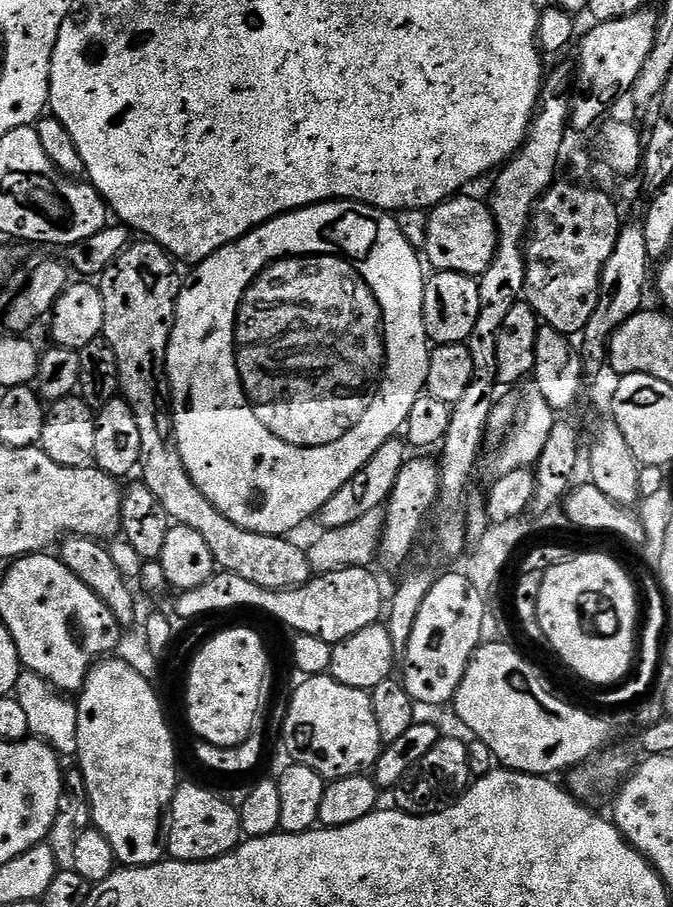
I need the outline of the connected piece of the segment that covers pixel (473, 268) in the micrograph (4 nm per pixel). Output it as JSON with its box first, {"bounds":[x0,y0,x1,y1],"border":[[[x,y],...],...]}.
{"bounds":[422,194,498,278],"border":[[[457,194],[428,212],[426,246],[422,252],[427,263],[432,263],[431,267],[437,272],[457,272],[479,278],[483,272],[490,270],[490,262],[494,262],[498,234],[491,207],[485,201],[483,204],[468,195]]]}

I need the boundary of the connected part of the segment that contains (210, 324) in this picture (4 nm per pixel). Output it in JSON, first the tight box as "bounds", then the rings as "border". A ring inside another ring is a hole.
{"bounds":[168,200,430,536],"border":[[[325,200],[322,204],[311,204],[309,208],[297,208],[294,212],[286,212],[282,216],[275,216],[272,220],[259,224],[242,238],[238,238],[234,242],[222,246],[222,250],[210,254],[210,258],[200,261],[189,271],[192,273],[189,274],[188,280],[186,276],[183,281],[180,296],[176,300],[176,321],[170,334],[168,391],[172,410],[172,429],[176,431],[180,457],[194,486],[198,486],[198,490],[202,490],[202,494],[206,494],[209,502],[222,514],[226,514],[226,518],[230,518],[230,522],[258,534],[288,536],[295,528],[302,527],[311,516],[313,519],[319,513],[320,508],[326,506],[326,502],[330,502],[330,498],[334,498],[334,494],[338,494],[338,490],[342,490],[342,486],[346,486],[346,482],[350,482],[350,478],[354,478],[354,474],[363,470],[366,462],[370,462],[370,458],[374,458],[374,454],[378,454],[378,450],[382,450],[382,446],[386,446],[386,442],[397,439],[406,418],[410,418],[410,409],[413,408],[414,402],[418,402],[418,398],[425,395],[428,387],[430,341],[426,334],[426,322],[424,321],[426,271],[424,272],[423,267],[425,268],[425,265],[422,263],[421,253],[412,248],[410,242],[406,242],[406,238],[402,238],[402,230],[398,230],[395,215],[384,212],[380,208],[371,208],[368,204],[360,204],[356,200]],[[280,252],[348,252],[348,256],[353,256],[359,262],[360,272],[364,272],[364,276],[368,276],[368,280],[372,280],[372,288],[376,288],[376,296],[380,296],[380,304],[384,304],[384,316],[388,316],[388,384],[384,384],[384,392],[380,392],[380,400],[376,400],[376,404],[372,404],[368,416],[364,416],[364,421],[358,425],[356,432],[352,432],[352,436],[340,440],[340,444],[332,444],[332,448],[323,448],[317,452],[302,450],[298,446],[289,446],[287,442],[274,438],[274,434],[270,434],[270,430],[266,430],[266,426],[262,426],[262,422],[258,422],[258,414],[254,414],[254,410],[250,406],[236,365],[236,315],[240,309],[242,294],[246,294],[248,280],[252,280],[252,276],[256,276],[256,268],[260,268],[260,264],[264,264],[264,260],[272,260],[272,256],[280,256]]]}

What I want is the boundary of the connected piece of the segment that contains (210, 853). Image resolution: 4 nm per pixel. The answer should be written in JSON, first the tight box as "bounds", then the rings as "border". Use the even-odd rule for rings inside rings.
{"bounds":[166,783,241,860],"border":[[[181,783],[166,820],[166,852],[173,860],[213,860],[233,852],[241,843],[240,814],[220,796],[200,784]]]}

